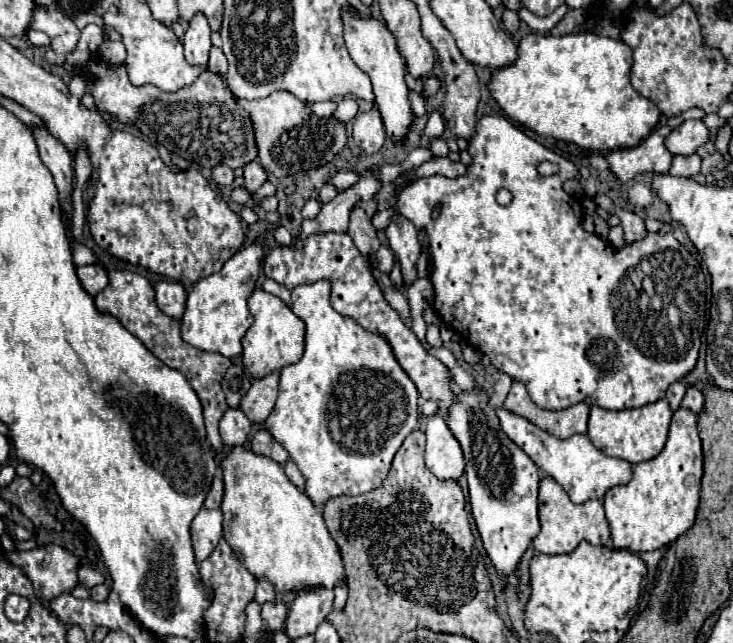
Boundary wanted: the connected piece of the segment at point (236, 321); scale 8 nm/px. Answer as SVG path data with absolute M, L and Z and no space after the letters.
M251 243L249 247L237 251L219 273L213 273L201 281L197 281L187 295L185 313L181 319L181 337L185 343L201 349L215 351L223 357L241 355L241 339L253 323L253 315L249 311L249 297L257 287L259 271L261 271L263 247L259 243Z

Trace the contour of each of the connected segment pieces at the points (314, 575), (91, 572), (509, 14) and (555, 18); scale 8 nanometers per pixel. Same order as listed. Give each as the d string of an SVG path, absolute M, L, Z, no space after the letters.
M233 447L223 457L223 537L235 551L235 557L245 565L245 569L255 579L267 579L275 587L277 593L299 593L311 589L335 589L341 581L345 581L345 567L339 553L337 543L331 539L327 525L323 521L323 513L311 503L311 499L301 493L283 473L283 467L273 459L263 455L255 455L245 447Z
M90 566L79 567L77 575L79 577L79 582L85 585L88 589L91 589L96 585L103 584L105 581L104 577Z
M505 9L505 11L503 11L501 21L503 21L503 27L505 27L509 33L515 33L515 31L517 31L517 27L519 27L519 17L517 17L517 13L515 13L515 11Z
M563 4L551 13L551 15L545 17L536 16L525 8L519 10L518 15L534 31L548 32L564 17L567 11L568 7Z

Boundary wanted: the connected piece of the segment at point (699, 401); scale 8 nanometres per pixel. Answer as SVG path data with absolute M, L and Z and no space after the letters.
M689 385L687 391L685 391L685 397L683 397L683 403L681 405L685 409L691 409L693 413L699 413L703 409L703 393L697 387Z

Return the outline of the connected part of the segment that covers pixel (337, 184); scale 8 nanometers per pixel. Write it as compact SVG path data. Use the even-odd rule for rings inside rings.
M339 171L339 173L335 173L327 183L333 185L337 191L345 191L345 189L357 185L359 179L361 179L359 171Z

